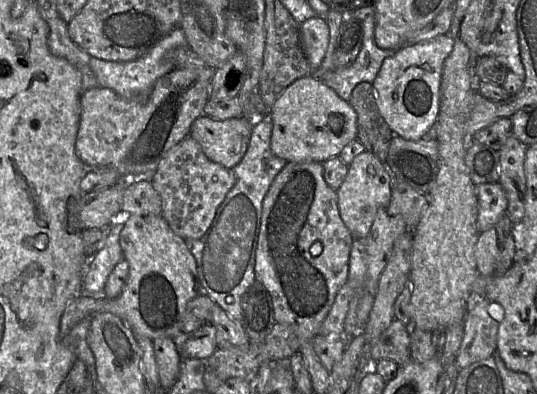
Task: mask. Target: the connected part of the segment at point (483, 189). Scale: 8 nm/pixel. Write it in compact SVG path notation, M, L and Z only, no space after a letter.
M499 182L476 185L475 193L478 200L476 227L479 232L483 232L494 227L507 213L508 200Z

